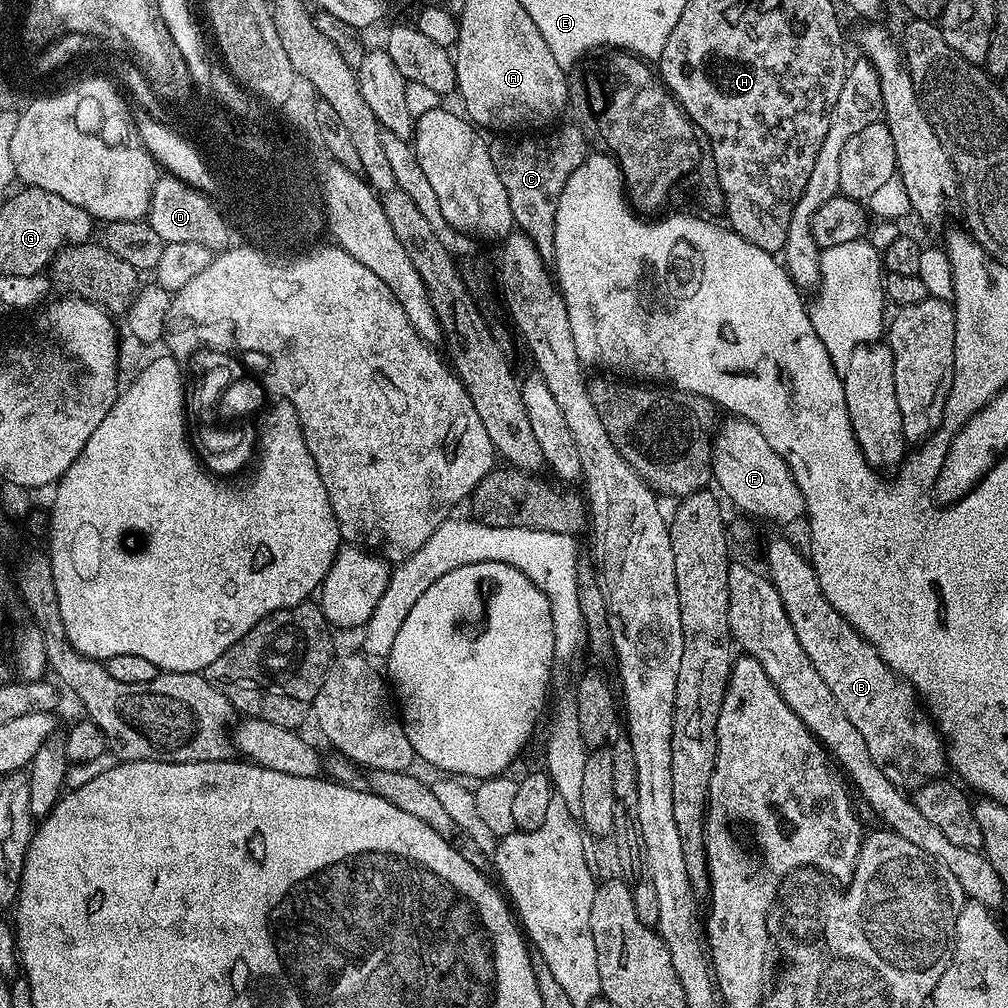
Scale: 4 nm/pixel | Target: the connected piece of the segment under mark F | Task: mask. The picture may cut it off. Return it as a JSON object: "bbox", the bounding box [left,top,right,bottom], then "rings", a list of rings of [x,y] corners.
{"bbox":[712,418,804,524],"rings":[[[728,418],[725,424],[723,421],[719,425],[712,449],[712,475],[714,484],[717,484],[715,487],[721,493],[724,491],[742,511],[749,512],[749,514],[744,513],[749,517],[761,516],[762,519],[773,520],[776,524],[792,524],[796,519],[804,516],[804,499],[798,490],[798,482],[794,482],[792,472],[786,466],[786,462],[778,454],[774,454],[770,442],[766,442],[762,430],[758,430],[758,426],[754,426],[754,422]]]}

